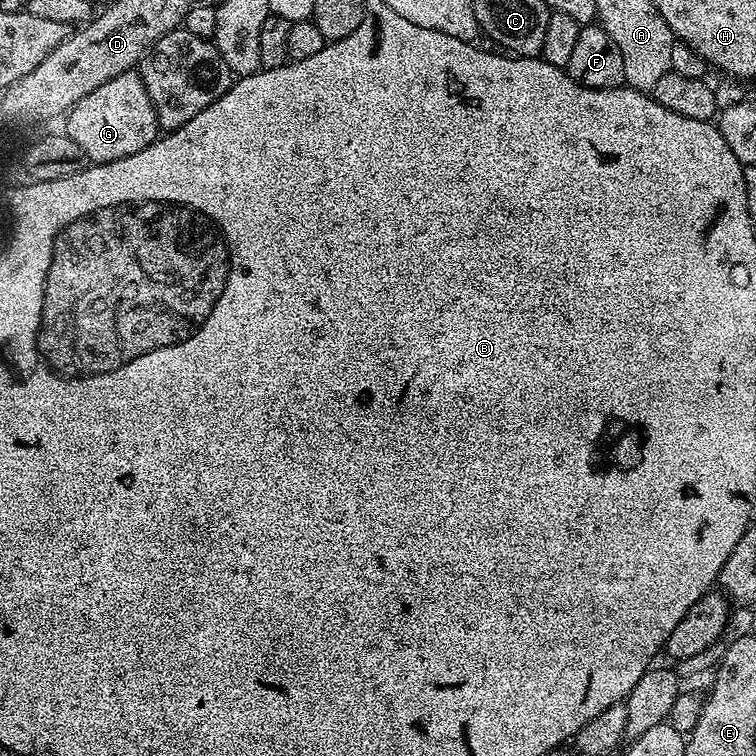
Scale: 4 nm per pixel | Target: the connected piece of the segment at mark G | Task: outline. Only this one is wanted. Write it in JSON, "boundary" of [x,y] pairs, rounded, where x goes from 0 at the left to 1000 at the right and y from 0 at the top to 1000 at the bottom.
{"boundary":[[[184,94],[163,95],[146,108],[135,108],[130,119],[119,119],[114,130],[104,132],[87,151],[87,179],[108,193],[112,213],[124,217],[144,217],[156,209],[172,209],[183,198],[193,198],[208,185],[213,173],[206,160],[204,135],[188,108]]]}

